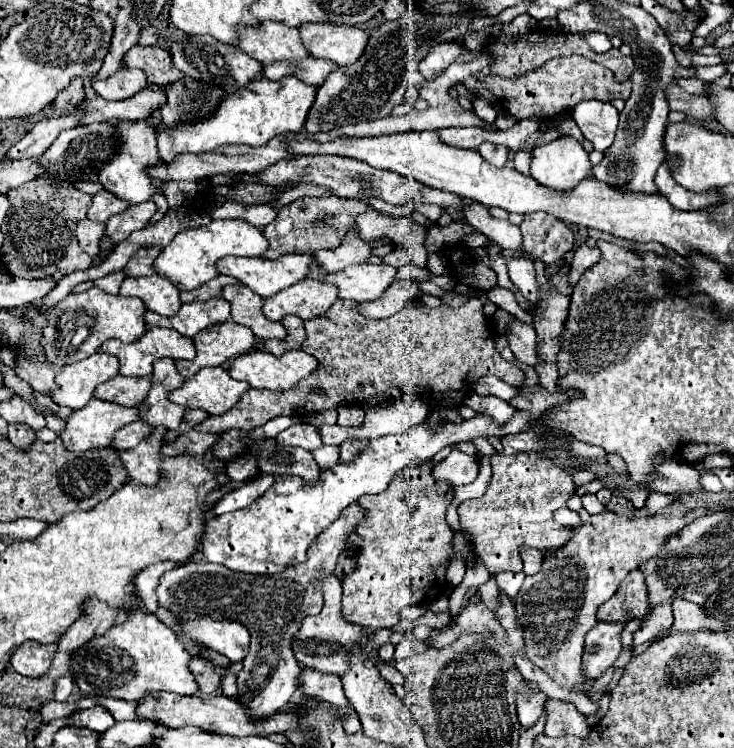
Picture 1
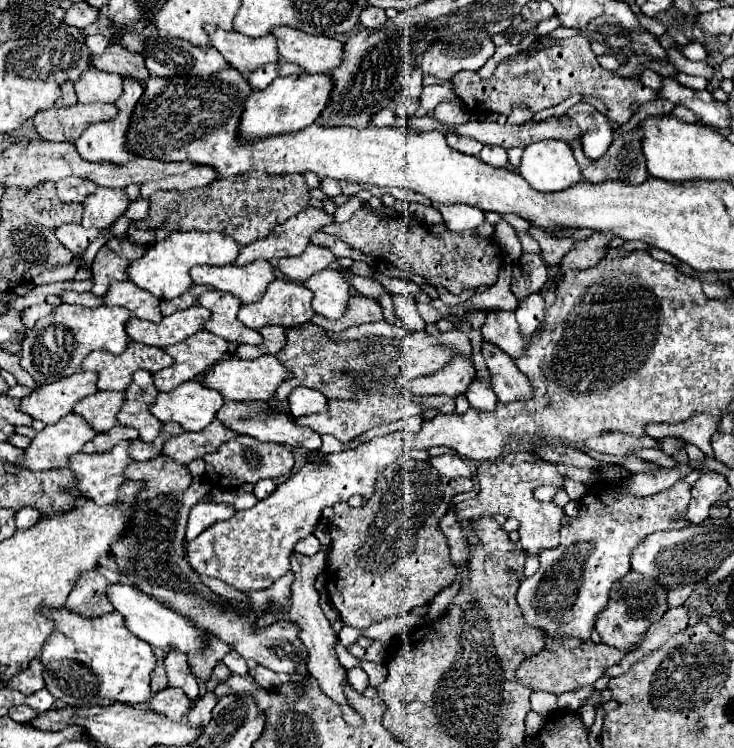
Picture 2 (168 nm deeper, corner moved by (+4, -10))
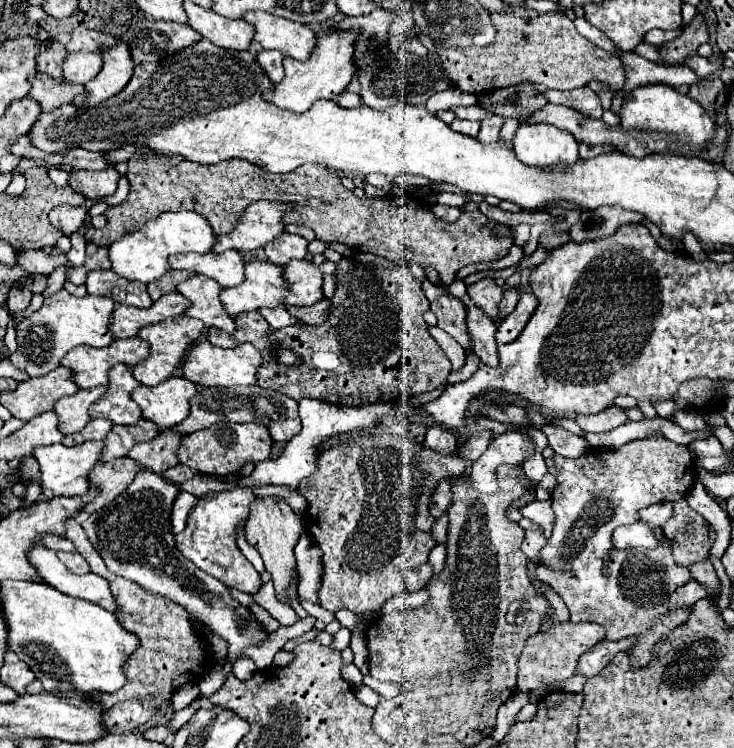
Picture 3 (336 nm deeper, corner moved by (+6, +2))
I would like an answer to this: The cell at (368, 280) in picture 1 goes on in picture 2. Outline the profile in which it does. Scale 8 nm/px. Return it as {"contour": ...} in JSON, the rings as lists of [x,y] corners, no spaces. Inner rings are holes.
{"contour":[[[323,270],[313,274],[303,282],[305,288],[313,292],[313,312],[321,314],[329,320],[337,320],[343,316],[343,308],[347,304],[349,296],[349,284],[337,270]]]}

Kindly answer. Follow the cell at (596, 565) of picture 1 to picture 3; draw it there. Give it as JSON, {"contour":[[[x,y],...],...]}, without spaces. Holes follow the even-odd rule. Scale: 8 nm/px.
{"contour":[[[661,434],[633,440],[619,450],[591,450],[579,460],[555,454],[555,464],[561,468],[557,476],[559,484],[551,496],[555,522],[549,542],[541,548],[539,564],[559,572],[571,572],[583,582],[601,576],[603,560],[613,548],[611,536],[615,528],[639,522],[639,510],[647,506],[685,498],[695,482],[687,446],[669,442]]]}

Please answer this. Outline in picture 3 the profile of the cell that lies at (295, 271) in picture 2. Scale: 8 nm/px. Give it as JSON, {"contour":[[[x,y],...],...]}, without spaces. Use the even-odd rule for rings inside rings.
{"contour":[[[281,234],[279,238],[271,240],[265,246],[265,254],[267,254],[269,262],[273,262],[277,266],[285,266],[293,258],[307,258],[307,254],[309,254],[307,246],[309,246],[309,242],[303,236]]]}

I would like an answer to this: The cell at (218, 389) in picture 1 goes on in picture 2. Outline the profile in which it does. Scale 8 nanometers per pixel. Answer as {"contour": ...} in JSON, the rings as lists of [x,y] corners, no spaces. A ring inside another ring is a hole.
{"contour":[[[191,380],[183,382],[173,392],[157,394],[151,404],[151,414],[161,422],[177,422],[185,432],[199,432],[215,420],[219,404],[223,404],[219,392]]]}

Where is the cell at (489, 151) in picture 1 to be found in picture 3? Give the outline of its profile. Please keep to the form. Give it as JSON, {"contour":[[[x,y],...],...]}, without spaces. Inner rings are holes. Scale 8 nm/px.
{"contour":[[[491,116],[491,118],[483,120],[481,122],[481,130],[477,134],[477,140],[481,144],[495,144],[495,142],[499,142],[499,130],[501,130],[503,122],[505,120],[501,116]]]}

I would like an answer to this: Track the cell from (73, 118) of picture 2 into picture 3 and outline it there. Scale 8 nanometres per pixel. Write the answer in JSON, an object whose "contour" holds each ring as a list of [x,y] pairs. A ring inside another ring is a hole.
{"contour":[[[37,72],[37,76],[31,80],[31,92],[29,96],[33,100],[37,100],[37,104],[41,106],[41,112],[53,112],[55,108],[63,106],[63,104],[73,104],[73,100],[85,90],[83,86],[75,86],[75,84],[57,84],[53,78]]]}

